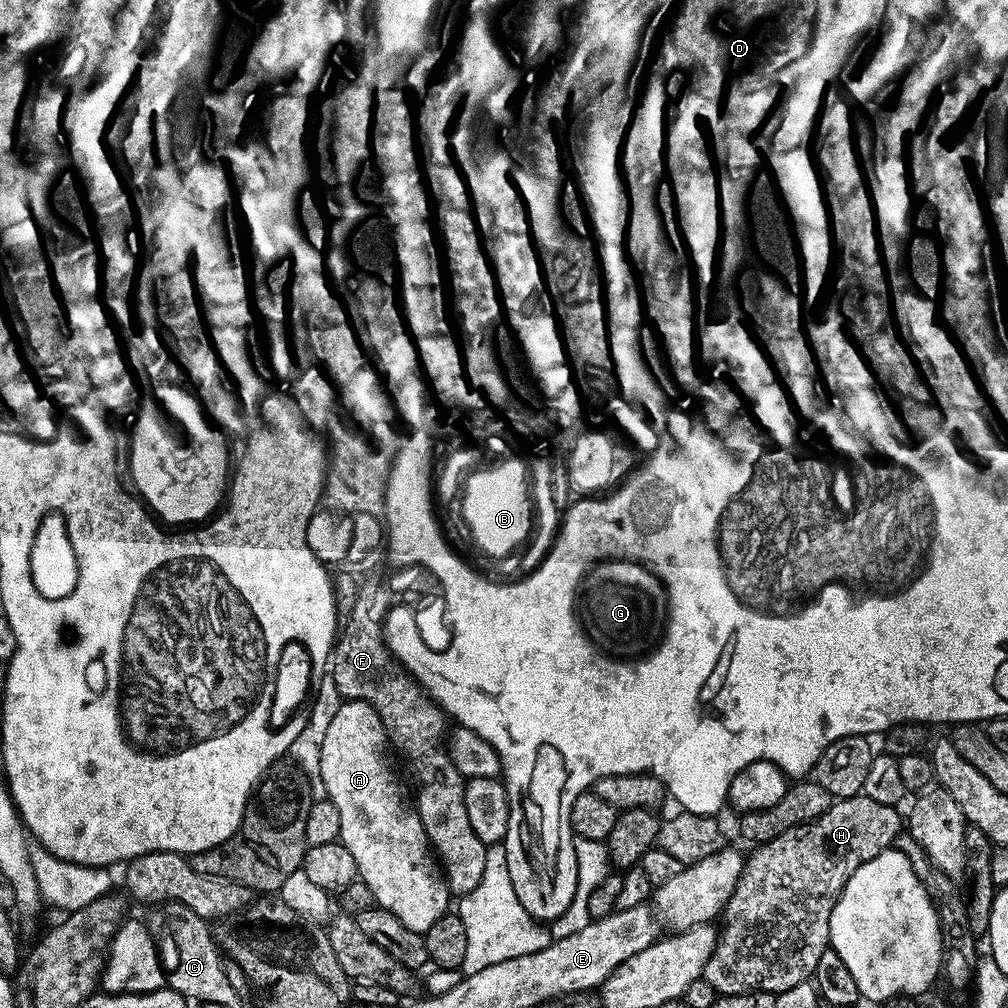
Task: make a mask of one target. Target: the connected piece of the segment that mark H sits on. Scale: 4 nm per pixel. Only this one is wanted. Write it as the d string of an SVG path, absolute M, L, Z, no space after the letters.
M851 796L848 800L836 800L826 814L809 824L800 824L774 838L769 844L761 844L753 856L744 861L744 869L734 886L734 894L722 913L724 929L719 929L711 958L706 962L702 979L714 986L722 996L737 996L743 992L771 992L779 994L790 986L805 983L815 973L818 958L830 947L830 914L844 883L854 870L870 858L889 851L896 837L902 832L902 812L895 804L874 802L874 798Z

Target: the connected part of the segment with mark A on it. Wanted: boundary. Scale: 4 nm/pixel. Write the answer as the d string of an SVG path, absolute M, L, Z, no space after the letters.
M344 700L337 714L330 720L321 744L319 778L327 799L338 806L338 814L342 817L339 843L344 844L350 854L354 854L359 879L370 886L379 907L393 912L403 924L410 926L410 930L423 934L449 911L448 881L444 879L443 871L428 842L422 818L417 814L413 801L404 797L404 788L388 761L387 752L390 752L388 736L384 733L374 706L361 700Z

